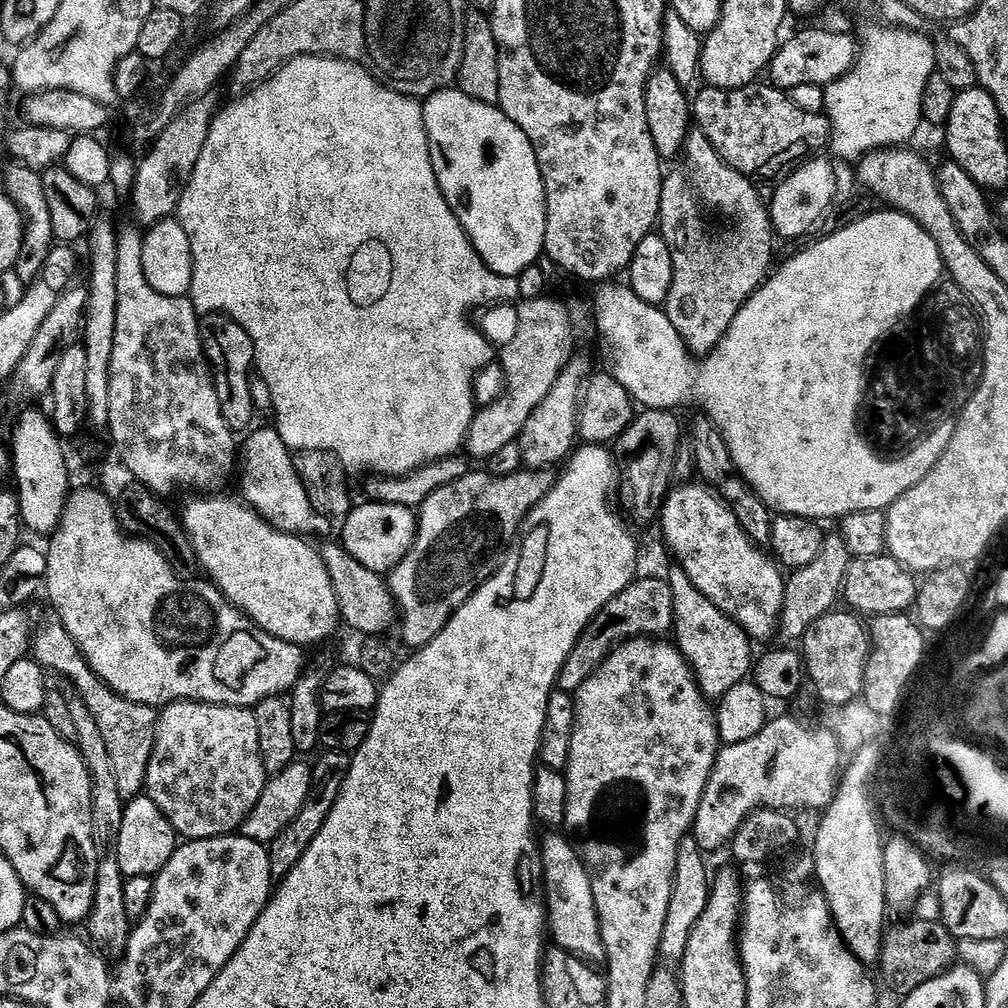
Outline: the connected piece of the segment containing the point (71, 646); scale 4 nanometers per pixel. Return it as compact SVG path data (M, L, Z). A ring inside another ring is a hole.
M67 634L61 635L61 640L54 641L52 648L39 655L38 660L45 669L53 668L54 671L61 672L65 676L63 679L73 684L78 694L85 700L86 707L94 714L99 733L106 742L114 778L117 779L118 794L125 802L135 800L145 791L146 770L150 766L156 741L157 709L138 702L130 702L125 696L118 695L113 688L107 688L95 670L88 665L88 660L74 642L74 638L70 638Z

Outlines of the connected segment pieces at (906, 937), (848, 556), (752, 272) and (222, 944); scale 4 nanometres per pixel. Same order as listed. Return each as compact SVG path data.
M916 922L907 928L889 929L885 933L879 969L885 984L898 996L905 997L936 976L941 976L959 959L959 945L949 930L940 923Z
M825 539L821 552L812 564L805 568L793 571L787 577L784 586L784 611L782 613L783 631L788 631L796 638L803 637L804 631L818 618L822 618L827 612L837 607L836 599L840 600L844 586L848 565L853 562L854 557L848 550L844 539Z
M689 131L682 159L676 166L664 178L658 221L658 232L664 237L673 259L673 284L666 301L666 320L667 323L668 320L672 323L671 331L683 338L689 352L707 354L730 330L744 303L769 279L774 268L774 231L769 209L765 201L760 201L760 196L752 185L755 183L731 168L717 154L703 132Z
M233 834L181 843L163 872L159 873L168 882L178 882L178 888L174 888L176 900L184 898L186 902L190 896L190 904L196 906L196 910L204 910L208 924L207 954L212 964L220 964L224 968L226 962L234 958L272 899L274 883L271 858L265 845L243 834Z

